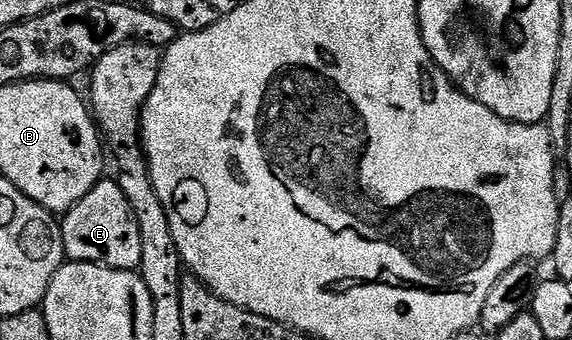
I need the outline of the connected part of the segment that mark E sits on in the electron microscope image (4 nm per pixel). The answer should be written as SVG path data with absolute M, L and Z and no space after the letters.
M103 179L75 207L71 207L60 218L61 238L65 256L69 261L89 261L93 265L105 265L109 269L141 268L143 243L139 239L139 223L127 195L117 185L116 180Z

